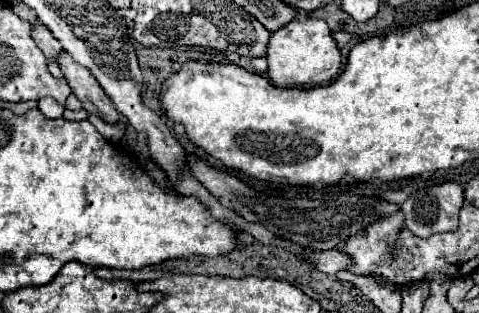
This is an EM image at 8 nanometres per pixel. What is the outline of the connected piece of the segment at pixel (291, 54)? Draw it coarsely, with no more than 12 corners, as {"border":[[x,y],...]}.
{"border":[[322,19],[280,27],[268,45],[278,87],[330,83],[340,49]]}

